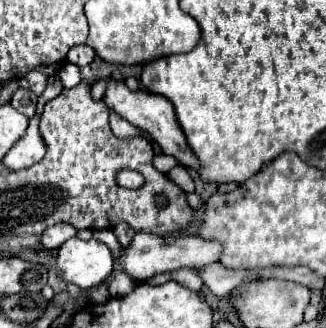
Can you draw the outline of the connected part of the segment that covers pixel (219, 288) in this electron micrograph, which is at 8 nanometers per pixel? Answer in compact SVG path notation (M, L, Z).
M214 262L214 264L198 268L198 274L200 274L202 282L210 288L212 294L228 296L230 290L236 288L242 282L244 276L254 274L254 272L234 272L234 270L228 270L224 266L220 266L218 262Z

